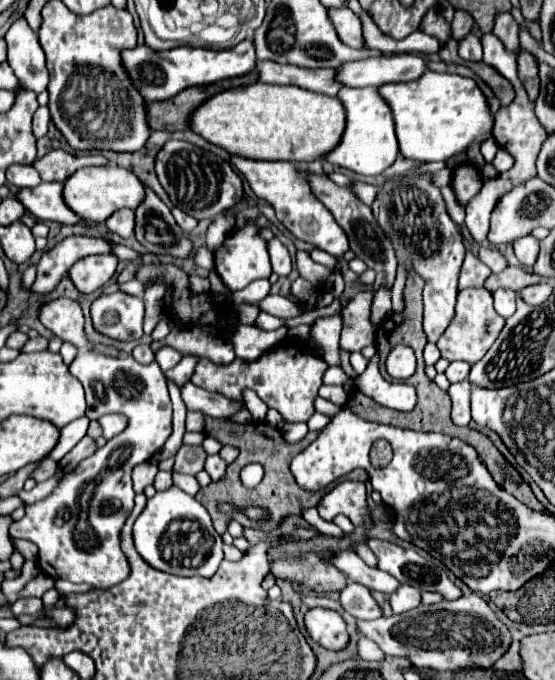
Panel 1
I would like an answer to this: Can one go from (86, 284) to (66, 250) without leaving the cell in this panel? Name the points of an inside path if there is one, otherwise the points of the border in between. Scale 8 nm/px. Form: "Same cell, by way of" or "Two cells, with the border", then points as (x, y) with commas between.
Two cells, with the border (67, 275), (69, 267), (72, 267), (73, 263), (76, 263), (78, 260), (81, 260), (86, 256), (113, 253)

